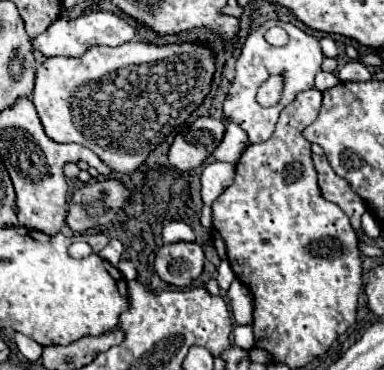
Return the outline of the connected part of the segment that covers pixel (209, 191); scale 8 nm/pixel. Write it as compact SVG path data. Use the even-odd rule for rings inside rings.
M214 161L214 163L206 165L204 171L202 171L202 175L200 175L200 183L202 183L202 201L204 201L202 225L204 225L206 229L212 231L212 235L214 235L214 247L216 247L216 251L220 253L222 259L226 257L226 255L224 255L226 247L224 247L224 241L220 239L220 235L216 233L216 229L214 229L212 223L210 223L210 209L208 209L208 207L212 205L212 201L214 201L216 197L220 197L220 195L224 193L226 187L232 185L232 181L234 181L234 165L232 165L232 163Z

